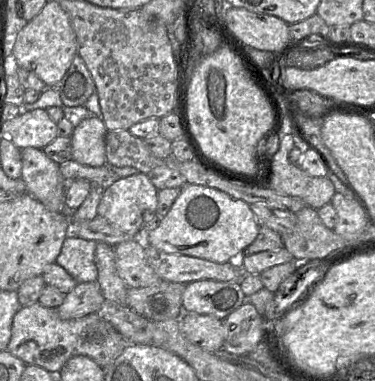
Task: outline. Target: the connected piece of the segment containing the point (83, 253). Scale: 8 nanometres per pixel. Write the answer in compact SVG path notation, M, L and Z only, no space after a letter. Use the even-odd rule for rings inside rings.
M76 235L66 236L55 263L63 267L77 283L94 282L98 277L95 264L97 242Z

